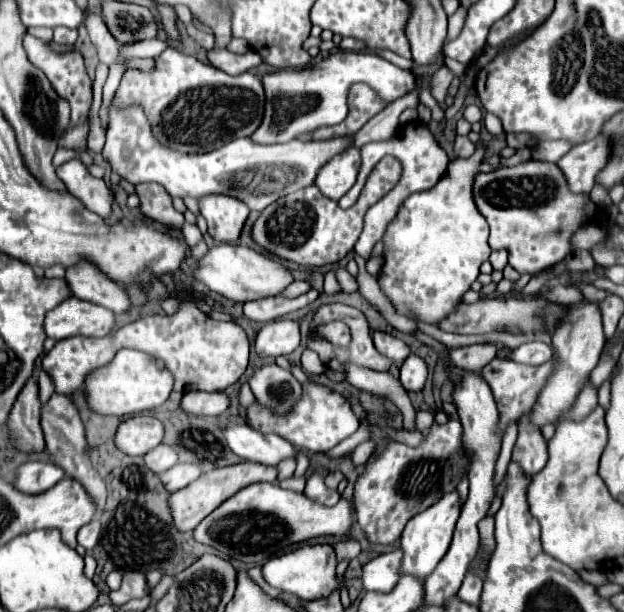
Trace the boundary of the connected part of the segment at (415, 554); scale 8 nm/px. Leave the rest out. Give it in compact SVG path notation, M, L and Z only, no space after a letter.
M450 492L450 494L442 496L440 502L436 502L428 510L424 510L422 516L414 516L414 520L410 520L406 524L406 528L402 532L402 538L400 538L400 548L402 548L400 576L414 576L414 578L418 578L422 582L430 576L430 572L436 568L436 564L448 552L448 546L450 546L452 532L454 532L458 516L460 516L458 494Z

